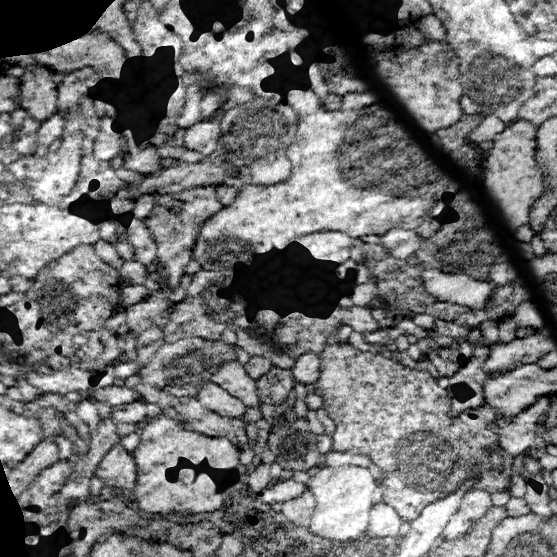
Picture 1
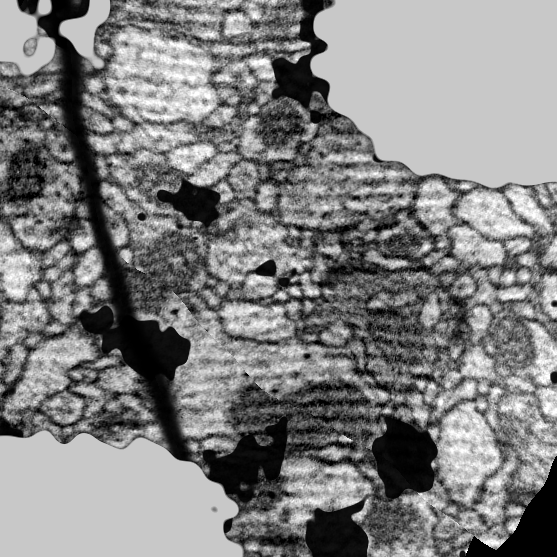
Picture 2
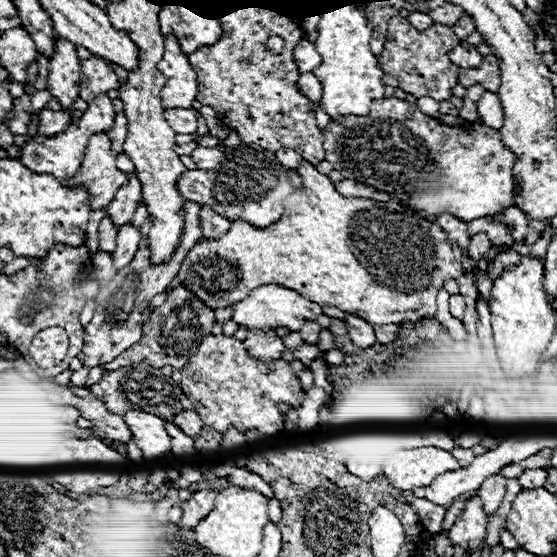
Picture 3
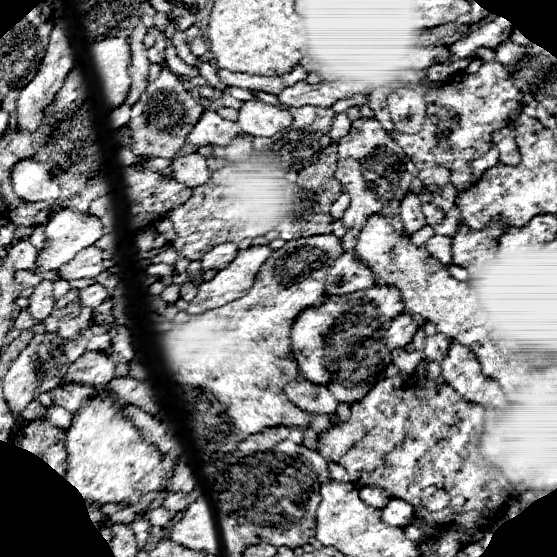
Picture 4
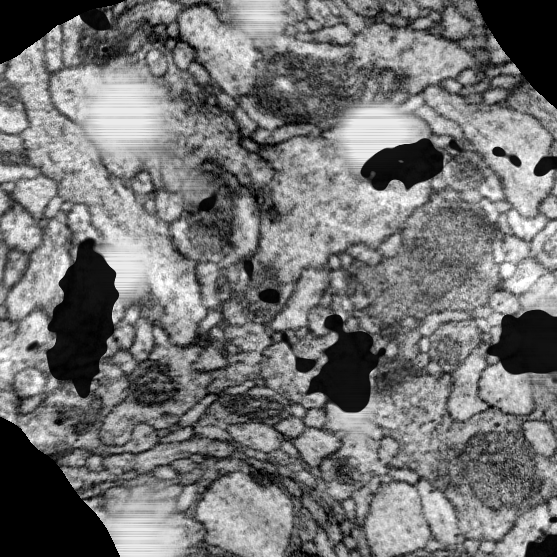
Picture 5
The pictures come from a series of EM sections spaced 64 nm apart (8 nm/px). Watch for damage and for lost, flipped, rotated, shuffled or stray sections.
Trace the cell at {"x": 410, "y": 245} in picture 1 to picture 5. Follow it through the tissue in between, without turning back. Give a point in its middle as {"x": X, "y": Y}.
{"x": 364, "y": 254}

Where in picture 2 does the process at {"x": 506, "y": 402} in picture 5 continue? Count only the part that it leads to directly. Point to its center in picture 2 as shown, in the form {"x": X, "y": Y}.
{"x": 486, "y": 208}

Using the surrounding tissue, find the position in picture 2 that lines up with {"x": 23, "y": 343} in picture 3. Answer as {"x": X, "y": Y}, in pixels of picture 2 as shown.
{"x": 40, "y": 126}

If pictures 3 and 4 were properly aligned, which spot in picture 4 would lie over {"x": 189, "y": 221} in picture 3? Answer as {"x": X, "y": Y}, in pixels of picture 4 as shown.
{"x": 371, "y": 268}

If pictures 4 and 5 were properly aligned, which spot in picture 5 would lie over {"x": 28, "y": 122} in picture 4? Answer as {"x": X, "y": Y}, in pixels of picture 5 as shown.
{"x": 544, "y": 493}

